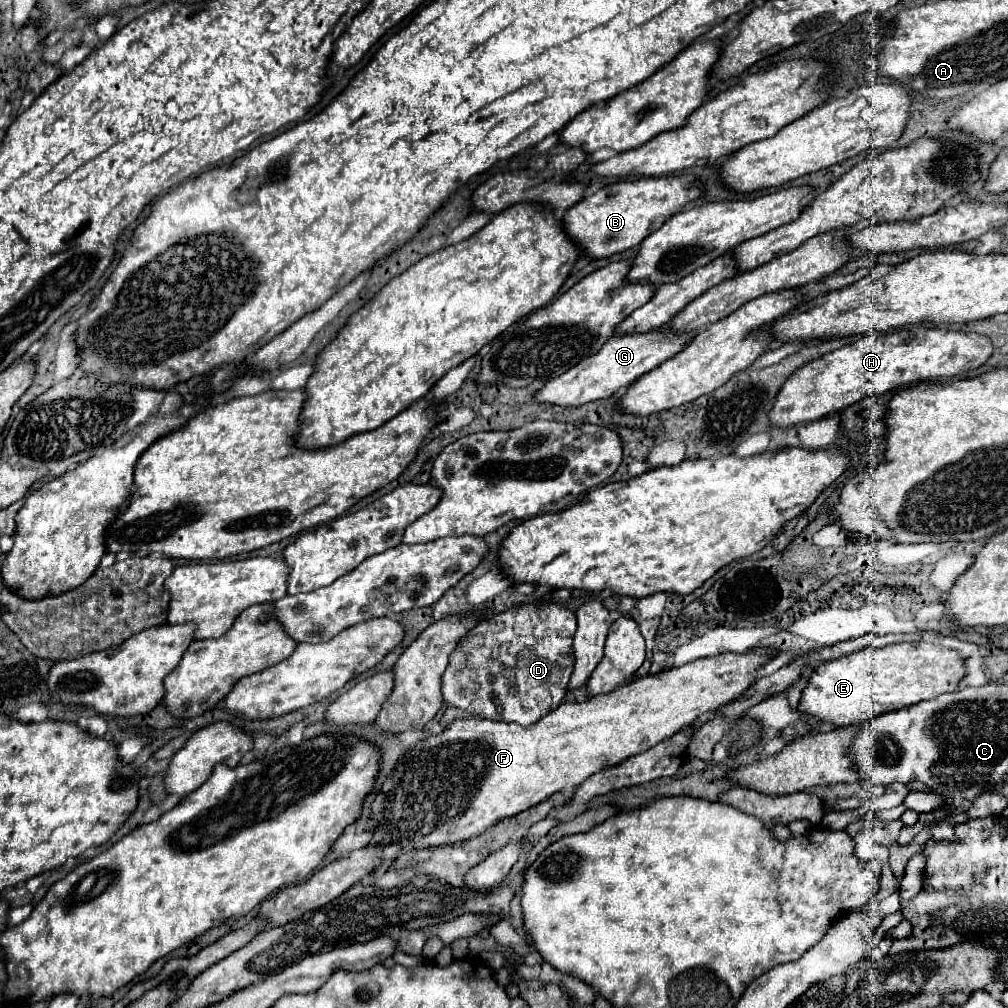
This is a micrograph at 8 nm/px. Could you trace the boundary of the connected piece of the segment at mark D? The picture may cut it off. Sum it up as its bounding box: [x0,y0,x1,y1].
[442,601,576,725]

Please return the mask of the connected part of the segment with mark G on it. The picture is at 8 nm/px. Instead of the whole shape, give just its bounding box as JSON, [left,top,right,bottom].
[536,327,690,407]

